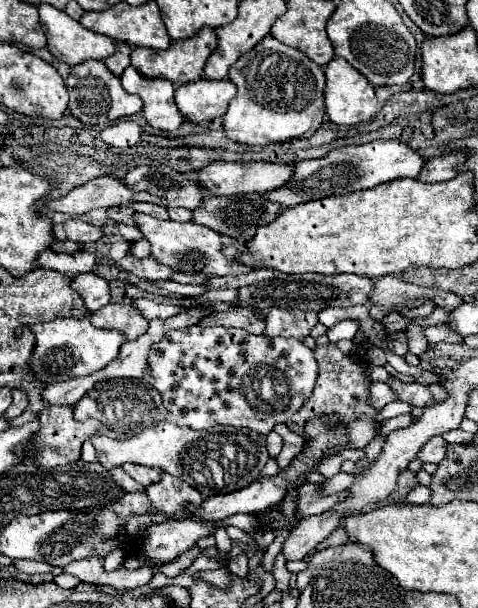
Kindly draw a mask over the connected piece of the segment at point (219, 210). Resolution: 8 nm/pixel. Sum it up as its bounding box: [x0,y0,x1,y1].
[192,194,280,242]

